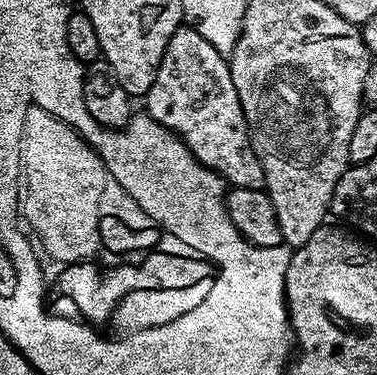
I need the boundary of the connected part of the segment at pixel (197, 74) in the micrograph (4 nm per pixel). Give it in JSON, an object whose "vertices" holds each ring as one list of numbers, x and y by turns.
{"vertices":[[185,24,178,27,177,32,172,36,172,40,168,40,168,48,160,60,160,68,156,72,156,80,149,92,144,96,144,102,146,102,146,106,144,106,145,113,149,114,152,120,156,120,164,128,168,128,172,133,177,134,183,144,190,149,192,156,196,156,196,160,200,164,204,164,207,170,215,170,222,177,223,183,229,184,236,190,240,188,261,190,265,187,264,168,260,168,260,160,250,143,248,124,244,120,244,108,240,108,240,96,236,96,236,88,232,84,232,72,230,71,227,55,219,54,216,48,212,48,212,44,208,44,208,40,204,40,204,36,200,36,200,32,196,32,192,27]]}

